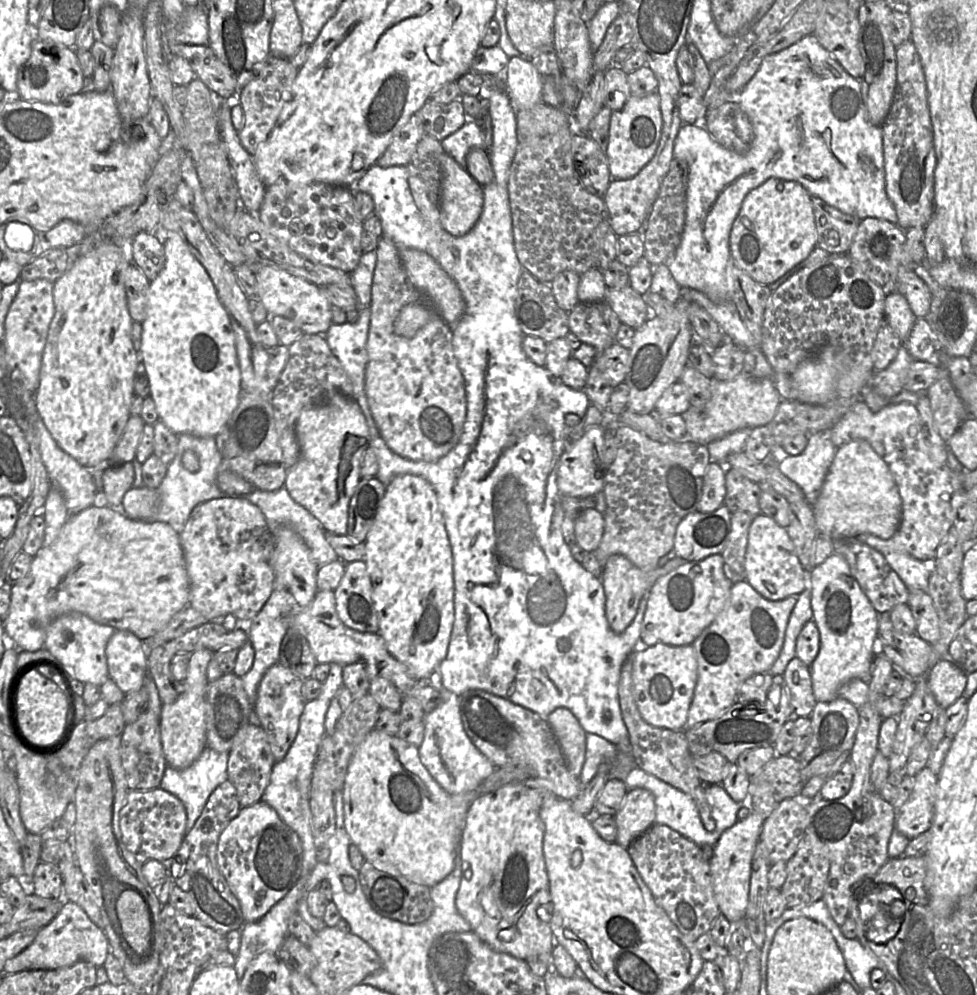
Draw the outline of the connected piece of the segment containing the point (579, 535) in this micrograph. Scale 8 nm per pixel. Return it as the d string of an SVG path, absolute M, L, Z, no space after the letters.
M595 508L581 510L574 520L576 544L584 551L593 553L604 533L604 517Z

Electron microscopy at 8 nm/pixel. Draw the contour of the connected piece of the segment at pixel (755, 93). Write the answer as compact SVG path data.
M814 35L804 36L799 41L790 45L783 50L769 54L764 57L758 71L754 74L751 80L746 86L737 94L737 101L740 104L742 110L748 116L751 121L755 133L754 140L750 146L748 152L744 155L737 154L730 151L720 145L708 132L705 127L697 126L693 124L683 124L679 129L678 135L674 145L674 158L684 159L689 164L689 177L688 187L686 195L686 218L685 226L682 234L681 242L674 254L674 256L666 262L666 264L660 264L653 267L652 283L649 288L649 292L657 293L665 298L672 304L676 304L677 301L683 297L690 303L696 303L704 308L718 323L720 328L725 334L727 340L731 340L737 346L742 348L745 352L751 352L756 359L756 367L752 375L756 378L773 378L776 374L766 356L762 352L760 345L757 344L755 338L746 328L743 323L736 305L733 302L733 278L731 268L729 266L729 259L731 257L730 250L730 234L733 223L738 216L744 199L747 194L753 189L757 188L765 181L770 178L779 178L783 180L797 181L801 183L811 194L811 196L818 196L823 199L830 206L838 209L842 213L852 215L859 220L865 218L874 217L887 220L897 225L897 215L895 208L890 201L885 187L885 171L884 171L884 158L883 158L883 139L882 129L880 126L872 125L868 122L866 117L866 109L861 94L861 83L860 80L852 77L842 65L835 59L835 57L826 50L816 39Z

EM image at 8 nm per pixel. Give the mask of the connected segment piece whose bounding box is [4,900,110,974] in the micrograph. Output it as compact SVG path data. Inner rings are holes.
M64 900L58 915L48 925L39 929L34 941L5 963L4 974L15 974L23 970L68 967L79 960L85 960L100 967L103 966L109 951L110 944L103 929L96 925L79 905Z

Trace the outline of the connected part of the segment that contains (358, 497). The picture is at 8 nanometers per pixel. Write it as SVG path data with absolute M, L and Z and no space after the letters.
M362 477L350 498L347 535L365 541L375 520L386 485L377 477Z

